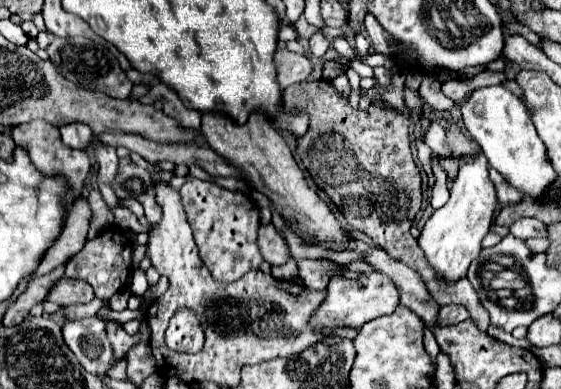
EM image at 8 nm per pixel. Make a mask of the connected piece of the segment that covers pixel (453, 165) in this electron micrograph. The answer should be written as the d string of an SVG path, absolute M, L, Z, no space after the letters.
M468 155L468 157L460 157L460 159L456 159L456 157L444 157L444 159L440 159L438 163L440 163L440 167L444 169L448 181L454 181L456 175L458 175L458 169L460 169L464 163L468 163L470 159L472 159L472 155Z

